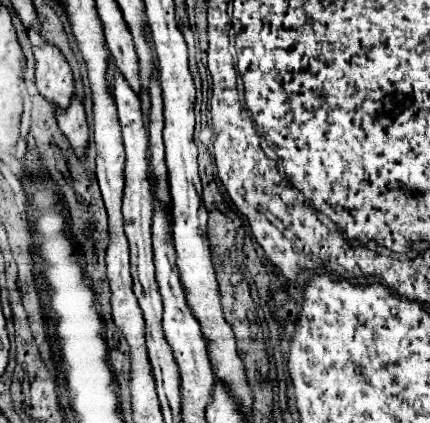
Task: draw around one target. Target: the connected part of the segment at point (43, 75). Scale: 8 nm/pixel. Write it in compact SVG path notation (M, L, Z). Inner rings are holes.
M44 44L34 48L36 56L36 88L38 92L56 108L68 108L72 102L74 90L74 76L72 70L62 56L62 52L52 46Z

